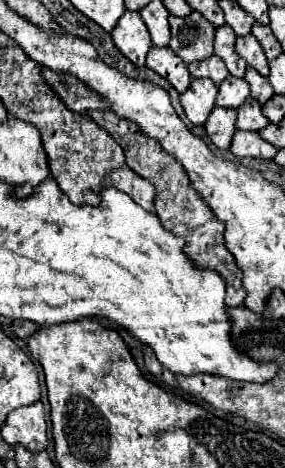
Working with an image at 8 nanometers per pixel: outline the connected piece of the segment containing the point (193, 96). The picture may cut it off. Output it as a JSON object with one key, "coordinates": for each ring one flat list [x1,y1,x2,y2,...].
{"coordinates":[[208,78,192,80,190,88,180,96,180,104,192,124,204,124,216,106,216,84]]}

